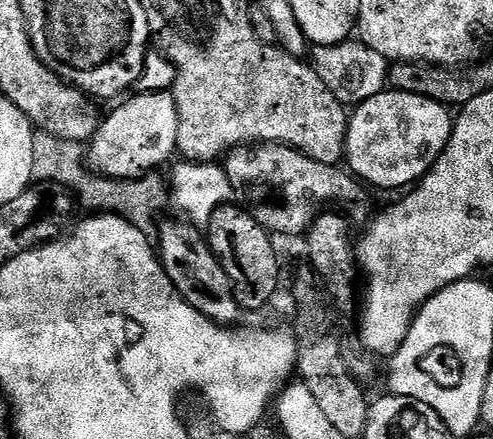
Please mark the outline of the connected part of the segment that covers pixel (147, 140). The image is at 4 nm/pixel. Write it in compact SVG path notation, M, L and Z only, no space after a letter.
M171 92L131 94L122 102L116 103L112 108L115 109L108 116L104 115L100 119L99 128L95 131L95 135L91 137L89 147L85 152L90 167L99 175L108 176L114 180L135 180L138 176L146 176L159 170L159 167L171 155L173 157L176 155L179 119L177 118L177 102Z

